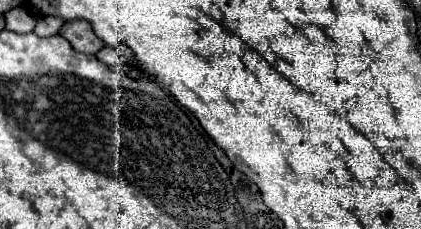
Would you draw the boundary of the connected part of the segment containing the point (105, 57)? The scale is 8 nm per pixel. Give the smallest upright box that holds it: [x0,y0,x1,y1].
[97,45,119,65]

